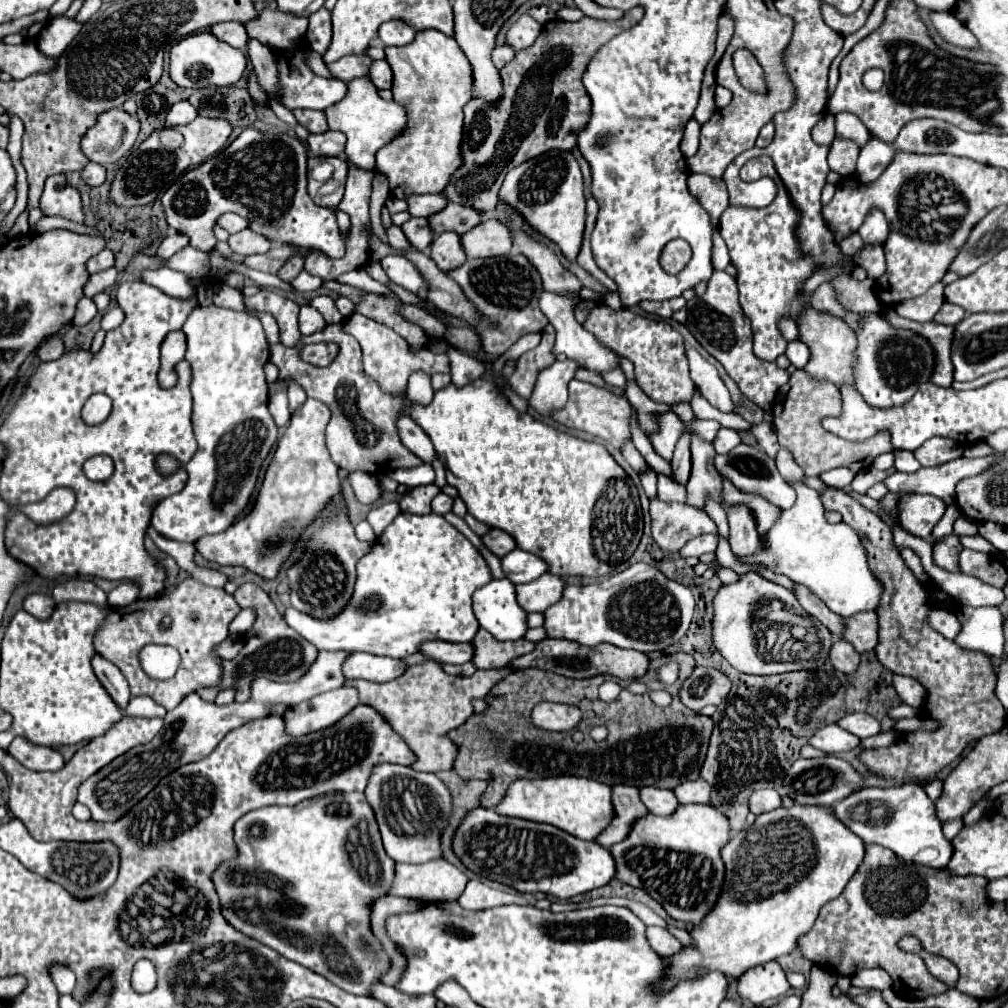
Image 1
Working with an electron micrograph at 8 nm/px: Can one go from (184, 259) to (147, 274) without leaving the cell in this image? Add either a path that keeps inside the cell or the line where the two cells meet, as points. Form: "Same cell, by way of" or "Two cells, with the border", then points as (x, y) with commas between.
Two cells, with the border (165, 266), (168, 269), (173, 269), (174, 271), (184, 273), (184, 275), (187, 275), (194, 283), (196, 283)

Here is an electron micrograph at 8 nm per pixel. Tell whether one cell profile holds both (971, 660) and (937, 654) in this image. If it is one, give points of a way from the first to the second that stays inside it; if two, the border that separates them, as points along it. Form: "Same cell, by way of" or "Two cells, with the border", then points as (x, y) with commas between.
Same cell, by way of (968, 654)

